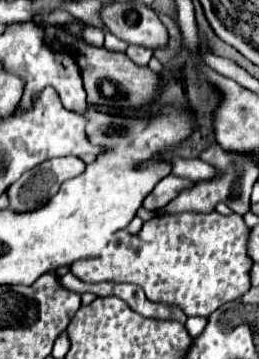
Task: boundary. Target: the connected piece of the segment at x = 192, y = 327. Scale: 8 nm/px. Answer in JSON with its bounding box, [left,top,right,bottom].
[185,316,207,338]

